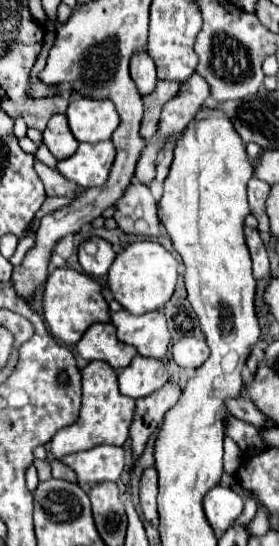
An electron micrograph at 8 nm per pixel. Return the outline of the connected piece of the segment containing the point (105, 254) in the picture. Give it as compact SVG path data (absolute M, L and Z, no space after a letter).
M93 238L93 242L97 244L97 252L93 256L87 254L83 246L79 246L79 264L89 276L103 276L109 270L111 262L115 260L115 252L111 244L103 238Z

